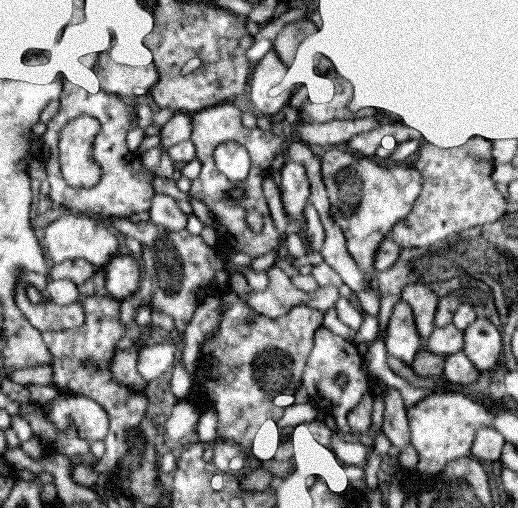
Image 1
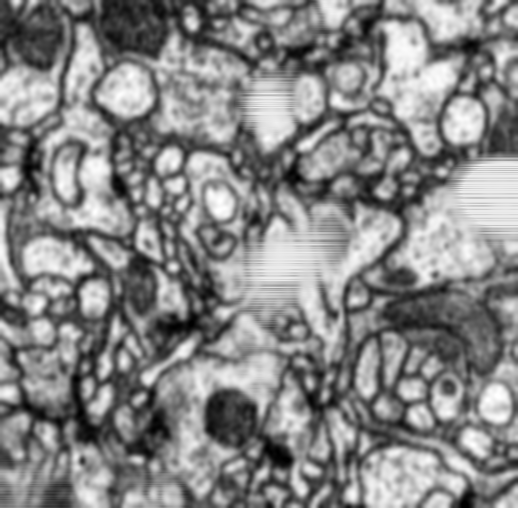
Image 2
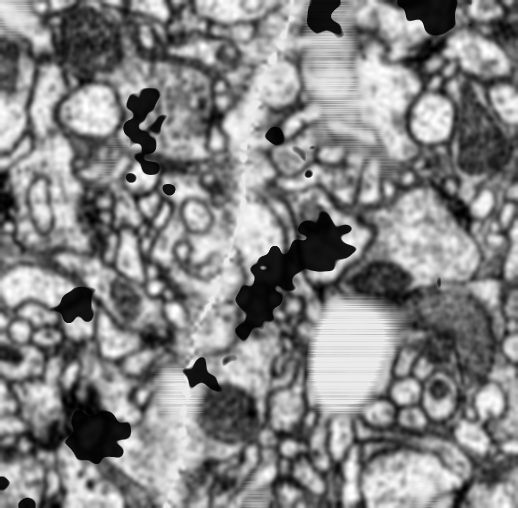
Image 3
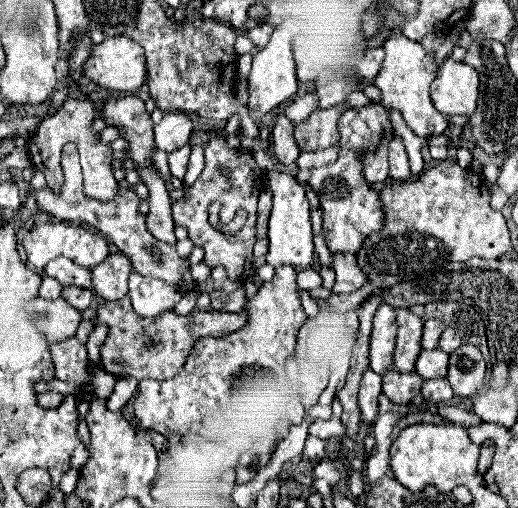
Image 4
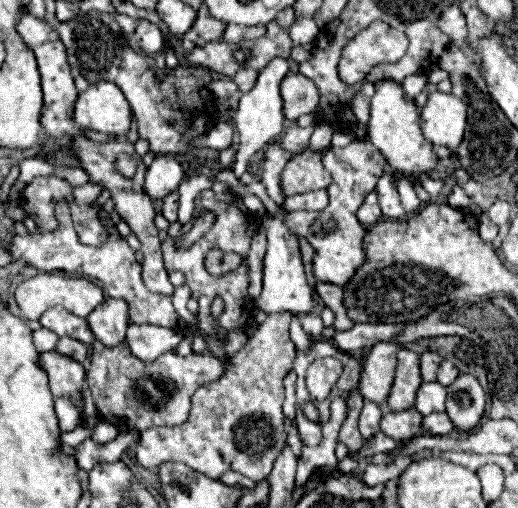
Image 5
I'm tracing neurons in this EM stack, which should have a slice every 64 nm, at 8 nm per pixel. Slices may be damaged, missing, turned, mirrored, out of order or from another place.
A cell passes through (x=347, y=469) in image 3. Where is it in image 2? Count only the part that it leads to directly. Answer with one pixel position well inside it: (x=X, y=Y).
(x=352, y=493)

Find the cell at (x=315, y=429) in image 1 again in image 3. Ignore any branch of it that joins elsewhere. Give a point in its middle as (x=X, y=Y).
(x=287, y=491)

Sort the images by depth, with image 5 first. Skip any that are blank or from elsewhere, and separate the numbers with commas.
5, 4, 3, 2, 1

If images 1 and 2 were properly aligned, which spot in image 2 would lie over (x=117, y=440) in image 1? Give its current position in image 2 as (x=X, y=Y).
(x=67, y=462)

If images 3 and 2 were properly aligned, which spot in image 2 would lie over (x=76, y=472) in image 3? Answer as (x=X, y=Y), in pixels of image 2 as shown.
(x=78, y=446)

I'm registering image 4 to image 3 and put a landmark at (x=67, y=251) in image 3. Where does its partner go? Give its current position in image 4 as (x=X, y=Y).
(x=98, y=210)

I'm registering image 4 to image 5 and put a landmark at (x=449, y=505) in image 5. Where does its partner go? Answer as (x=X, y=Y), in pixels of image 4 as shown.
(x=444, y=471)

